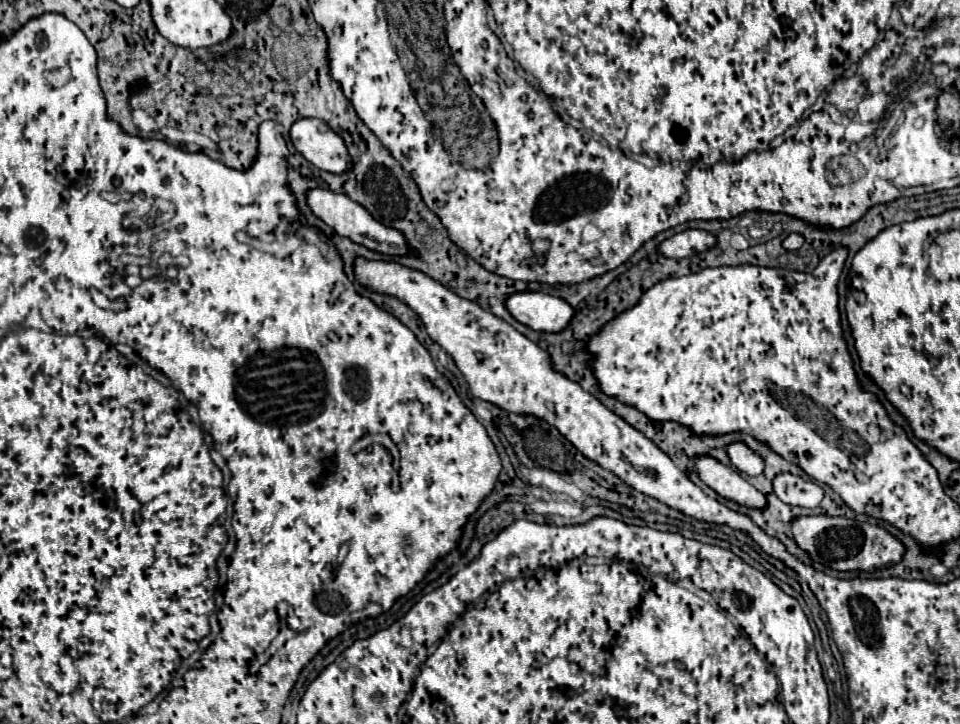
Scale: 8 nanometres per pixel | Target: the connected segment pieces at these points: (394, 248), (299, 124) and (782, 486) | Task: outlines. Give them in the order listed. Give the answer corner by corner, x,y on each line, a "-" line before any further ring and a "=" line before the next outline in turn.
311,189
307,193
307,203
311,207
311,211
323,219
329,227
333,227
337,231
337,235
343,235
343,237
349,237
351,241
371,249
371,251
377,251
381,255
391,255
391,257
397,257
397,255
411,255
415,253
409,243
405,241
403,233
393,229
393,227
385,227
383,223
379,223
377,219
373,219
369,215
369,211
365,211
363,205
351,201
347,195
339,195
339,193
333,193
333,191
327,191
327,189
=
321,119
295,121
291,127
291,141
295,149
317,169
329,173
345,173
353,167
343,137
=
793,473
775,475
773,491
783,503
809,507
809,509
817,507
825,497
825,491
819,483
815,483
811,479
803,479
803,477
793,475

